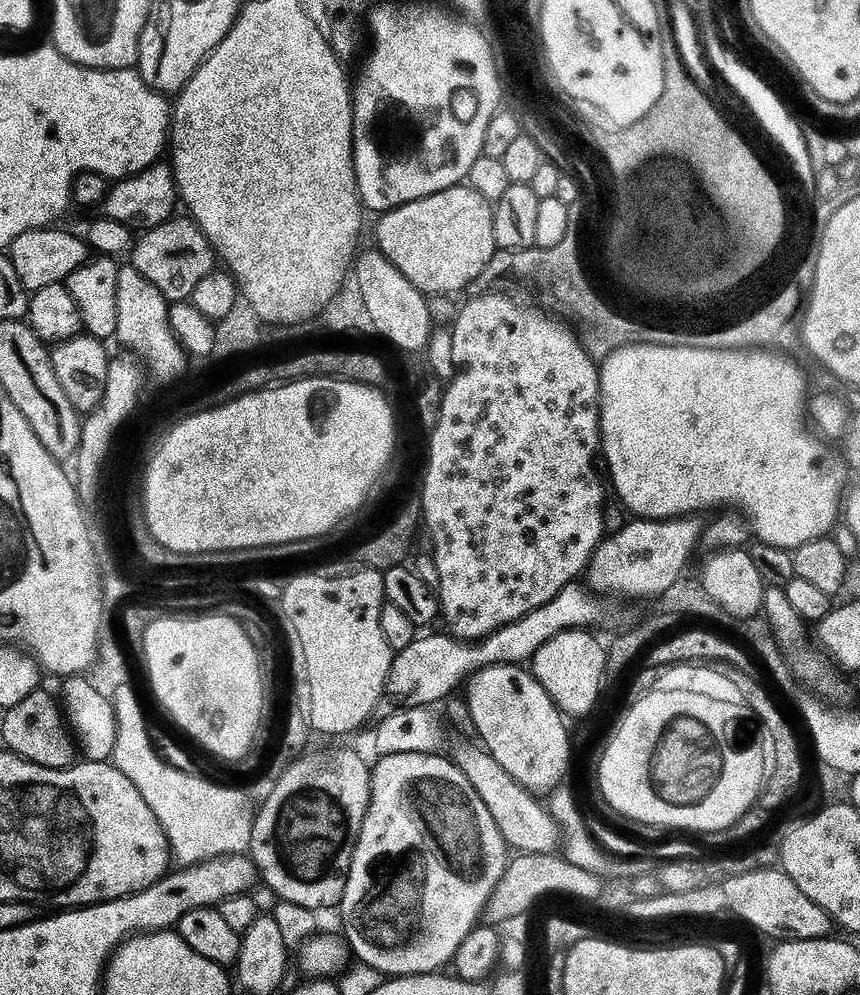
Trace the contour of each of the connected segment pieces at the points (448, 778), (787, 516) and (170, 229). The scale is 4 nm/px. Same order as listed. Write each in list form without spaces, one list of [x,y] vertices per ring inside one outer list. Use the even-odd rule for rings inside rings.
[[[395,752],[380,756],[377,764],[371,765],[370,802],[366,810],[366,818],[362,818],[362,830],[358,834],[358,842],[354,846],[350,870],[346,874],[346,886],[342,890],[342,898],[338,905],[340,920],[344,923],[342,936],[351,955],[359,963],[368,964],[388,978],[440,972],[443,964],[451,965],[458,946],[462,946],[466,934],[470,934],[473,928],[481,923],[481,913],[510,861],[508,843],[502,838],[494,818],[490,818],[490,810],[486,810],[486,802],[482,802],[482,798],[478,798],[478,790],[474,790],[474,786],[470,786],[466,774],[462,774],[462,770],[456,763],[449,757],[447,760],[446,757],[440,755],[436,752]]]
[[[624,343],[611,349],[607,353],[609,356],[604,361],[602,359],[599,361],[599,451],[602,453],[602,464],[604,456],[604,464],[608,467],[608,476],[612,479],[612,488],[616,491],[617,498],[622,503],[628,504],[633,517],[643,517],[646,520],[675,520],[677,516],[704,514],[707,508],[735,510],[752,525],[752,536],[759,543],[789,550],[802,546],[802,542],[810,542],[814,538],[829,535],[833,531],[834,525],[837,523],[835,520],[838,520],[838,513],[842,508],[840,476],[836,473],[835,466],[824,457],[824,452],[820,449],[821,441],[813,435],[806,423],[804,376],[800,373],[798,365],[791,364],[786,357],[779,356],[776,352],[752,351],[731,348],[699,348],[694,345]],[[723,484],[728,488],[736,487],[736,489],[733,492],[720,492]]]
[[[184,214],[179,216],[153,228],[143,229],[135,237],[130,249],[131,267],[136,268],[142,278],[154,282],[154,286],[158,286],[160,293],[169,302],[189,299],[194,286],[198,286],[198,282],[202,282],[202,278],[214,270],[212,243],[195,220]]]

